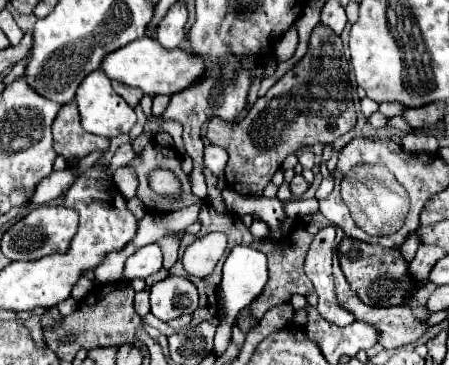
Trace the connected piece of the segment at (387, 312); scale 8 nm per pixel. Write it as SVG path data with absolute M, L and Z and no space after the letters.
M334 263L334 281L336 281L336 293L338 293L338 301L342 301L342 305L346 305L346 309L350 309L356 319L362 319L366 323L372 323L372 325L378 325L380 333L382 333L382 347L384 349L398 349L398 347L404 347L404 345L410 345L410 343L416 343L426 331L428 331L428 325L424 319L418 319L412 311L412 307L408 305L402 305L402 307L372 307L372 305L366 305L360 301L360 297L356 297L356 293L350 289L350 283L346 281L342 269L338 267L338 263Z

